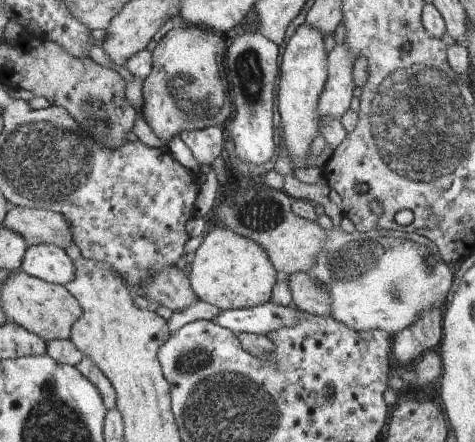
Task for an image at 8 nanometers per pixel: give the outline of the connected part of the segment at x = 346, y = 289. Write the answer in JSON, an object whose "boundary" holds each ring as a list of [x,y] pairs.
{"boundary":[[[330,229],[330,238],[325,252],[319,257],[319,263],[314,271],[309,270],[310,276],[317,276],[326,286],[332,298],[330,316],[340,320],[348,328],[356,332],[380,329],[390,334],[404,331],[416,323],[426,312],[434,308],[444,308],[454,292],[454,280],[458,280],[458,271],[454,263],[447,263],[438,252],[438,244],[423,238],[414,240],[414,236],[399,239],[397,232],[370,230],[367,233],[346,233],[340,229]]]}

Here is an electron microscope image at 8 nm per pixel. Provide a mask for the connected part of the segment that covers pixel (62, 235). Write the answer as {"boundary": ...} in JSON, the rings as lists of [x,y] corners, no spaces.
{"boundary":[[[13,207],[6,215],[3,225],[12,232],[21,233],[29,246],[54,244],[65,249],[73,241],[69,221],[53,210]]]}

